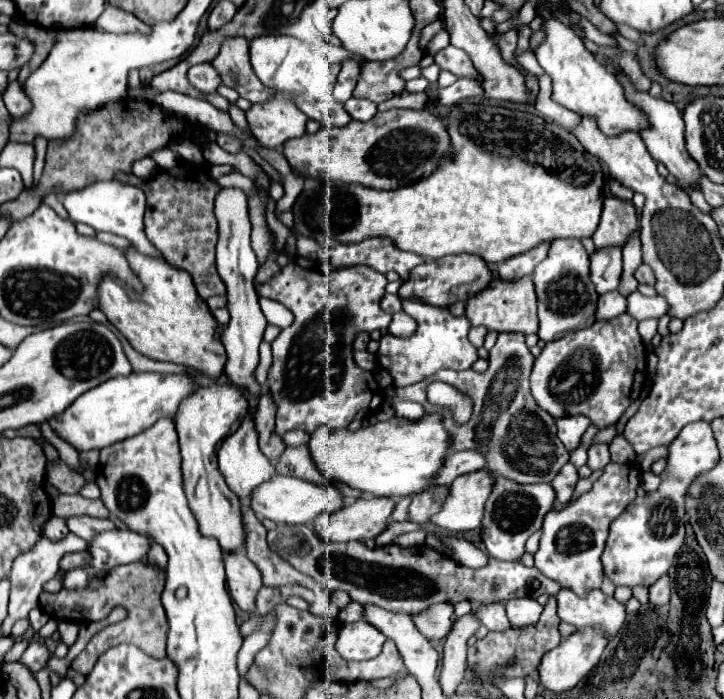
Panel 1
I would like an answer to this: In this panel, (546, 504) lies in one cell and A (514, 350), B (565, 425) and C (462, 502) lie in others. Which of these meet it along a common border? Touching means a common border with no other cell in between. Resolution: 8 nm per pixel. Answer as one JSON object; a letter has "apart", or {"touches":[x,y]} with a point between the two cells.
{"A":{"touches":[520,483]},"B":"apart","C":{"touches":[487,499]}}

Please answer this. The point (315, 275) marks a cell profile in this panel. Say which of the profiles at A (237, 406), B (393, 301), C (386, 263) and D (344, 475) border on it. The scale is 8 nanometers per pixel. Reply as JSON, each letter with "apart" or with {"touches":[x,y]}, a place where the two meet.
{"A":"apart","B":{"touches":[381,307]},"C":{"touches":[362,264]},"D":{"touches":[329,428]}}

